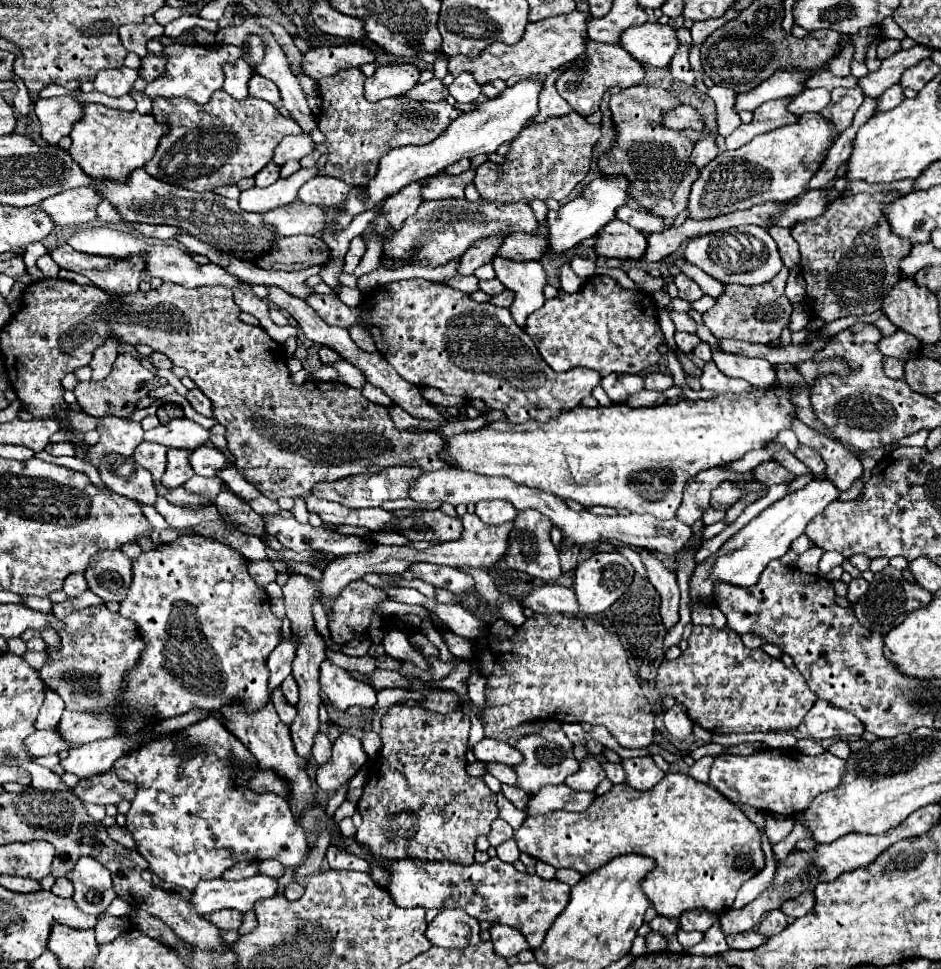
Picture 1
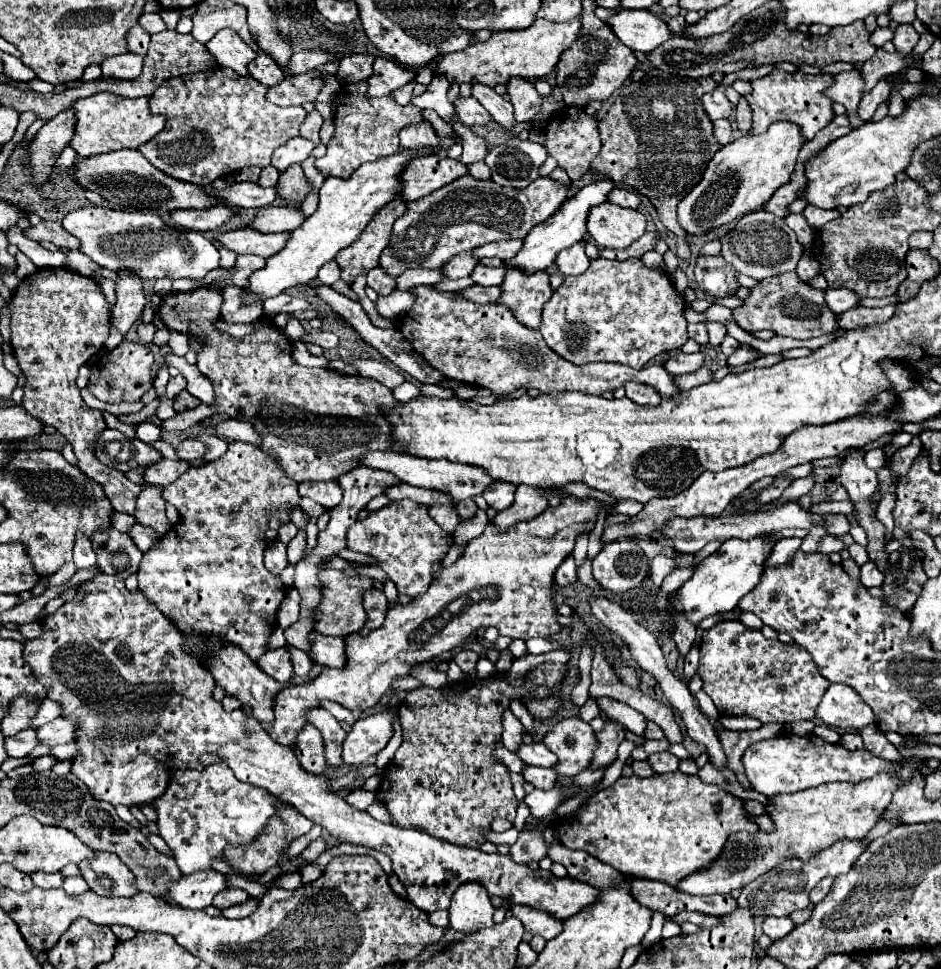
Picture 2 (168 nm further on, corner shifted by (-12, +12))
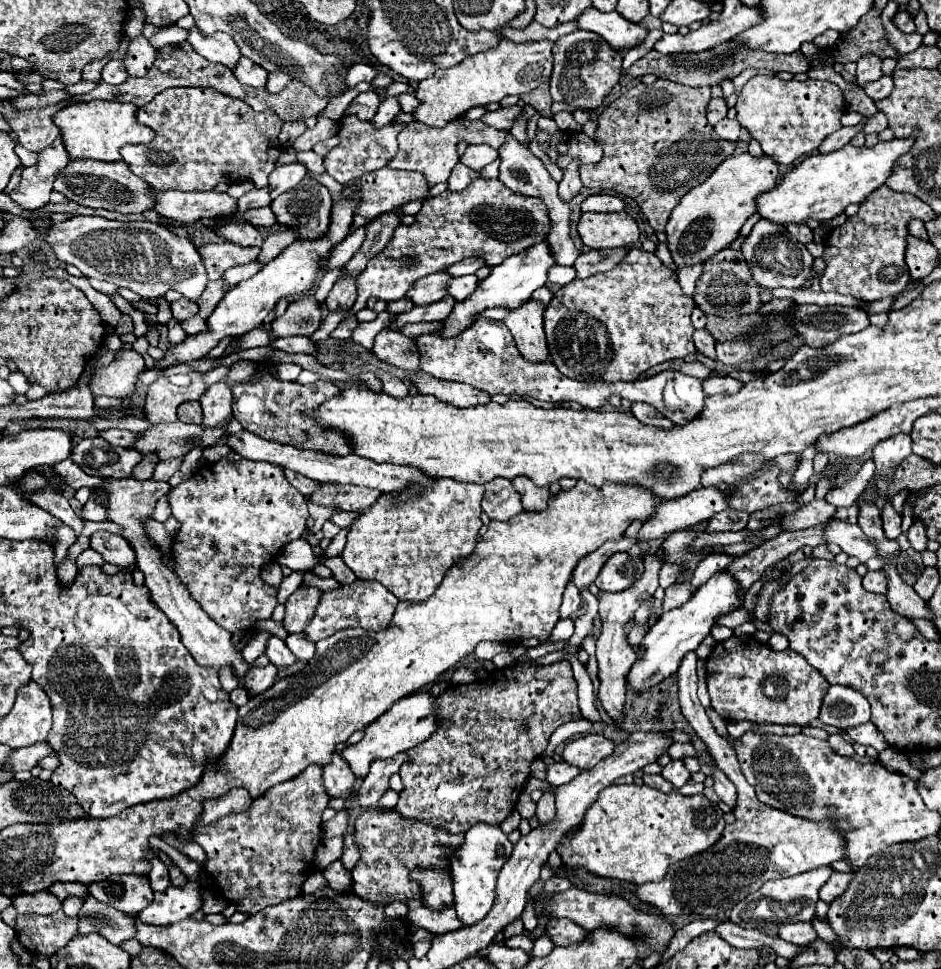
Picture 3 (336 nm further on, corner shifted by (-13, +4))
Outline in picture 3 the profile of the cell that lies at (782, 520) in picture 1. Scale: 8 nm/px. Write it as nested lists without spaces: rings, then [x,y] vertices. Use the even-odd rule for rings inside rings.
[[[721,570],[717,572],[709,582],[705,582],[687,604],[683,604],[677,610],[665,612],[645,634],[645,638],[641,640],[641,648],[643,652],[637,654],[637,662],[633,664],[633,668],[627,674],[627,684],[635,690],[635,692],[647,692],[653,686],[657,686],[659,682],[663,682],[665,678],[673,676],[677,672],[677,666],[681,664],[681,658],[687,652],[697,650],[697,646],[703,642],[705,636],[709,636],[713,620],[721,614],[727,614],[731,610],[735,610],[741,602],[739,598],[739,584],[735,582],[735,578]]]

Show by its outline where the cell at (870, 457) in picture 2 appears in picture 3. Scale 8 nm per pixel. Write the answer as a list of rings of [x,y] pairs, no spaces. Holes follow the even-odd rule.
[[[872,459],[866,461],[861,470],[843,486],[835,486],[833,490],[829,490],[829,494],[825,496],[825,500],[833,506],[851,506],[867,487],[868,480],[875,473],[875,464]]]

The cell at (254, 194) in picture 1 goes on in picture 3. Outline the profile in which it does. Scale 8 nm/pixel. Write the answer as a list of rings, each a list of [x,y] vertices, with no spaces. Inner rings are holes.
[[[215,190],[209,192],[151,192],[153,210],[163,218],[173,220],[177,224],[193,224],[201,218],[217,218],[225,214],[233,214],[237,208],[237,200],[219,194]]]

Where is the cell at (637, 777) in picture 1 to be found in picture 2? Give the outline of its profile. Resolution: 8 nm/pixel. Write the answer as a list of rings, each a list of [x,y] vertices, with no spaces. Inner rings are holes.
[[[656,752],[656,754],[650,754],[648,756],[648,764],[652,766],[652,770],[656,774],[664,774],[664,772],[674,772],[678,770],[678,758],[670,752]]]

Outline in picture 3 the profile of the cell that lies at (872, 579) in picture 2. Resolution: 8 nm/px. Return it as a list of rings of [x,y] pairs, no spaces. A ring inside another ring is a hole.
[[[867,572],[867,574],[863,576],[863,586],[865,586],[869,592],[885,594],[885,590],[887,590],[887,578],[885,578],[885,574],[881,574],[881,572]]]

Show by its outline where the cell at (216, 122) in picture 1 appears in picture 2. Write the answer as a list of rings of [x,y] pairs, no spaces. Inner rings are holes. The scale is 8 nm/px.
[[[216,68],[212,72],[202,72],[202,74],[186,74],[180,78],[170,78],[150,98],[150,110],[154,114],[166,116],[166,128],[148,144],[140,146],[138,150],[164,174],[172,178],[180,178],[184,182],[200,184],[200,186],[208,186],[218,176],[234,174],[246,166],[264,168],[270,164],[272,152],[280,144],[298,136],[298,128],[308,114],[302,106],[280,108],[272,104],[264,98],[264,92],[268,92],[264,84],[248,76],[238,76],[232,70],[224,70],[224,68]]]

